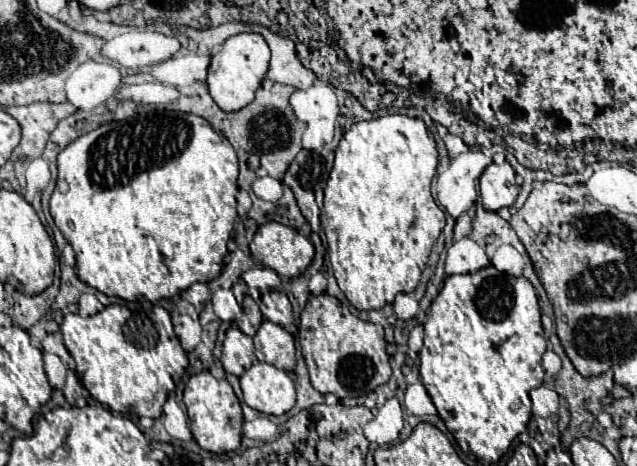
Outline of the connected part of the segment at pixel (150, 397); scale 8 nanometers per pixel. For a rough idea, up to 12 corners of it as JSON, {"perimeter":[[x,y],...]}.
{"perimeter":[[162,306],[66,314],[92,398],[160,418],[188,356]]}

